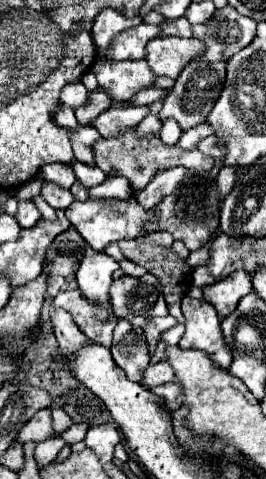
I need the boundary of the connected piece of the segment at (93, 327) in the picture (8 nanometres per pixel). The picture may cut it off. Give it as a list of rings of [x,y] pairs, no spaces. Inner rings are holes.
[[[60,291],[52,303],[56,307],[66,309],[72,317],[74,323],[78,325],[78,329],[92,341],[92,343],[100,343],[104,347],[112,345],[112,331],[116,327],[118,321],[114,321],[114,313],[112,307],[96,307],[92,303],[88,303],[80,291]]]

